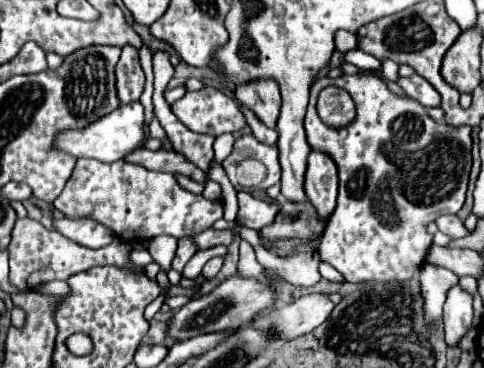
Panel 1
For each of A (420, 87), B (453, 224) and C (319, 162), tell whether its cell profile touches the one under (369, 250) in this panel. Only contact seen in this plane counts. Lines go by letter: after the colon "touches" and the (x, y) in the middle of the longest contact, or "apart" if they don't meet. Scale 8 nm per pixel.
A: touches (417, 101)
B: touches (444, 214)
C: touches (337, 177)

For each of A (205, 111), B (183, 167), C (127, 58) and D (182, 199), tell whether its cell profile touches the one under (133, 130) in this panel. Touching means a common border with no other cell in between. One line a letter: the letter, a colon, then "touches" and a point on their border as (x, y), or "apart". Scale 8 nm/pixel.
A: apart
B: touches (132, 151)
C: touches (130, 101)
D: touches (99, 160)

